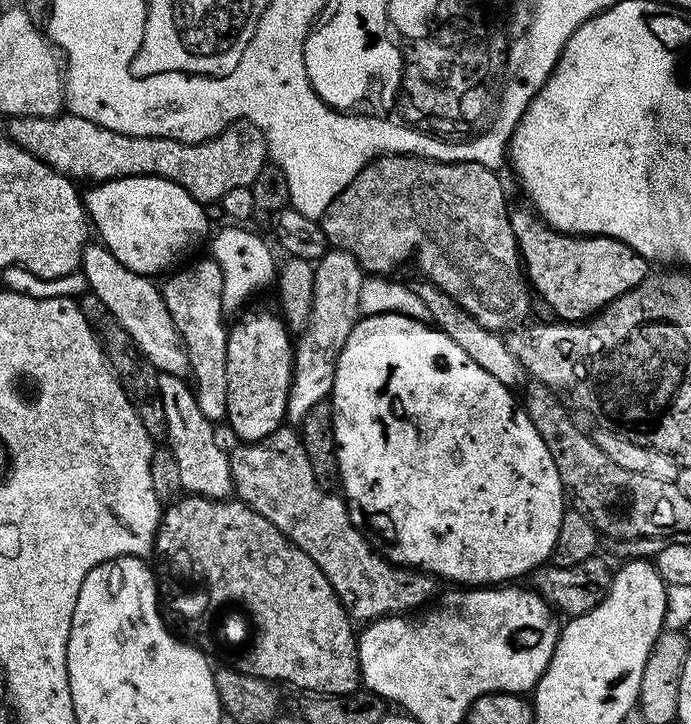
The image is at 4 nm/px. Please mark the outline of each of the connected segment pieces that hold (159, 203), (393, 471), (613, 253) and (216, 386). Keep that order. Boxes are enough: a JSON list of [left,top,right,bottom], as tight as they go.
[[83,176,208,278],[330,310,566,586],[510,207,650,322],[162,258,228,422]]

